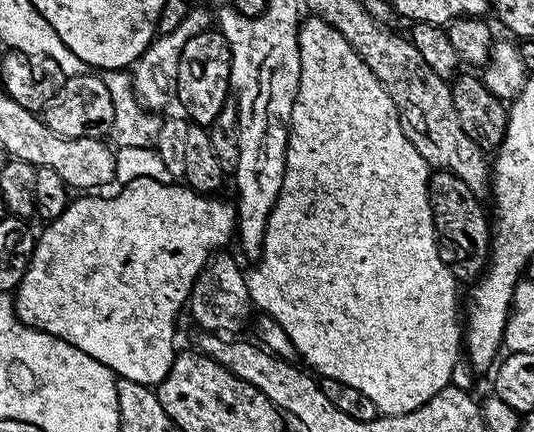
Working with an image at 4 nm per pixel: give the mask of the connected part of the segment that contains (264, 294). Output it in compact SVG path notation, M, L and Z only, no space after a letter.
M313 16L307 18L307 22L305 19L298 27L300 76L286 135L284 180L280 196L268 216L262 240L262 253L251 265L255 266L246 274L250 300L257 309L258 306L262 309L261 313L265 317L276 320L276 324L280 324L280 328L288 332L288 340L292 340L297 357L299 359L302 357L301 361L315 375L340 380L356 388L377 408L379 415L407 414L432 400L432 396L439 394L445 386L451 385L453 368L460 362L460 347L464 342L464 334L460 329L460 314L458 318L459 287L456 285L453 269L448 262L446 266L441 252L438 251L440 239L434 233L432 208L428 196L432 170L401 130L397 110L386 89L376 80L372 68L364 64L364 60L355 52L352 44L348 44L348 40L344 40L344 36L340 36L340 32L332 28L332 24L328 24L322 18Z

